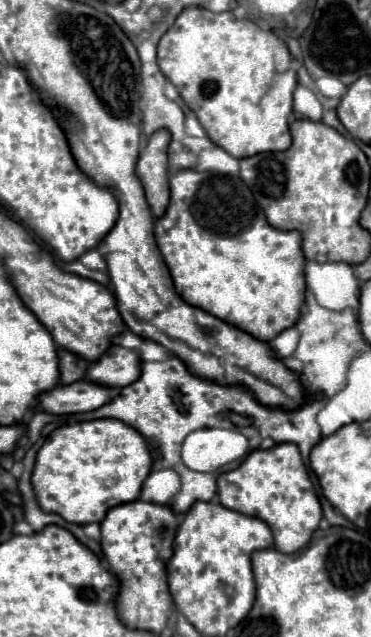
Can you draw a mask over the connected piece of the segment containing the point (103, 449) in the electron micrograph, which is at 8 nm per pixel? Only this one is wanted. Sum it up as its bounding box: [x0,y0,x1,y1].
[32,419,152,523]

